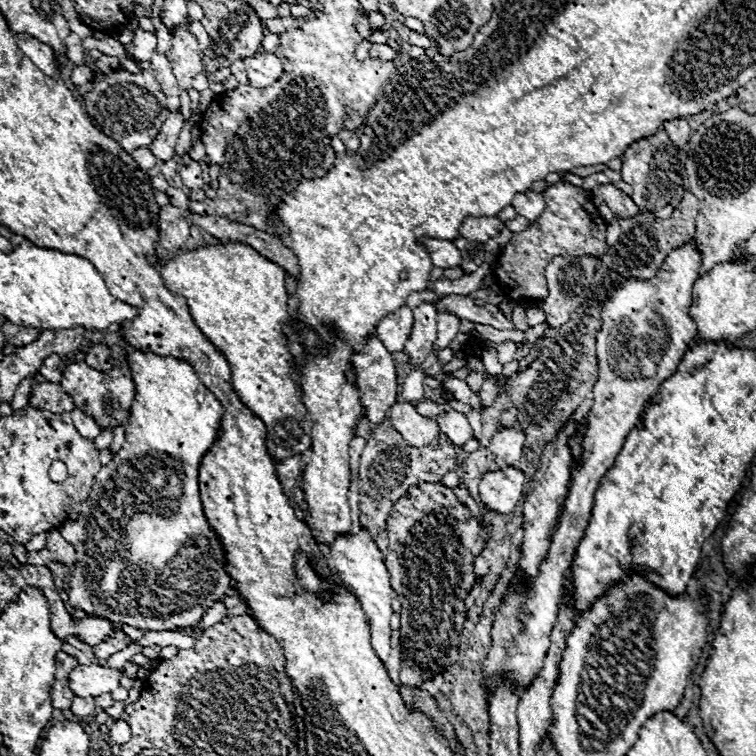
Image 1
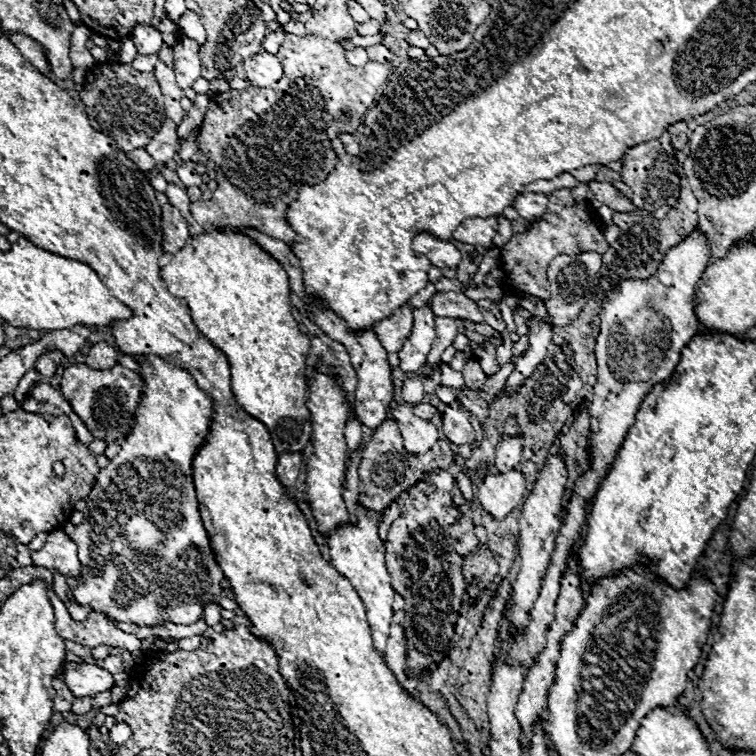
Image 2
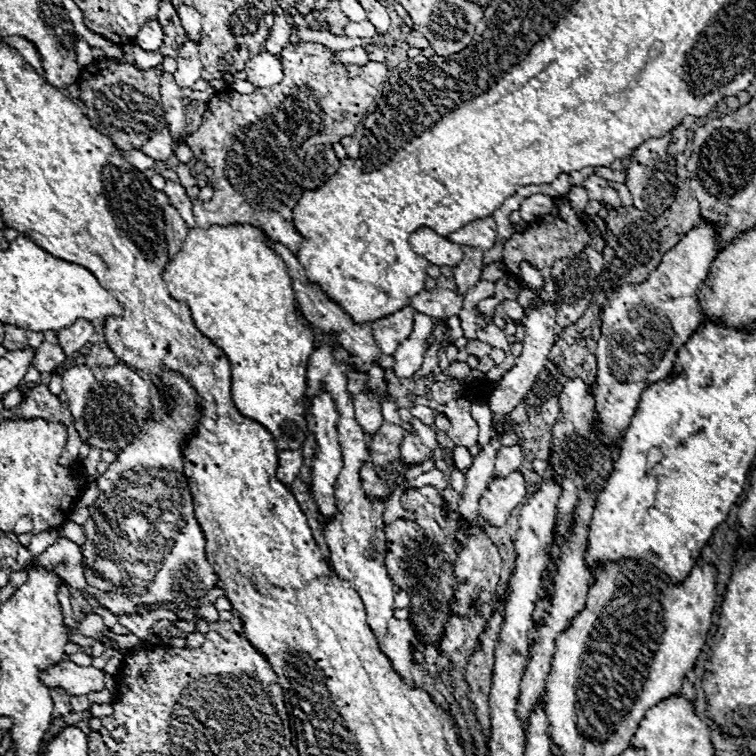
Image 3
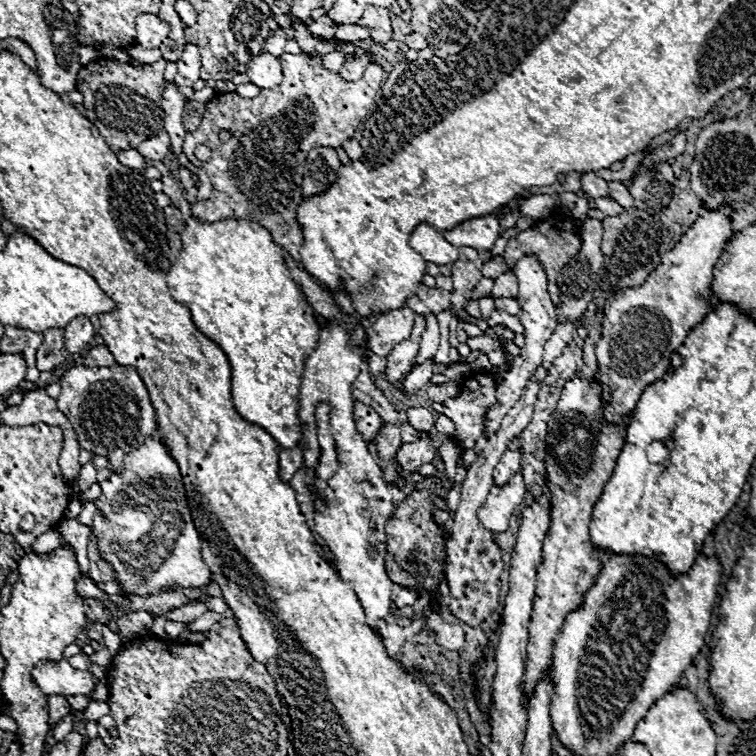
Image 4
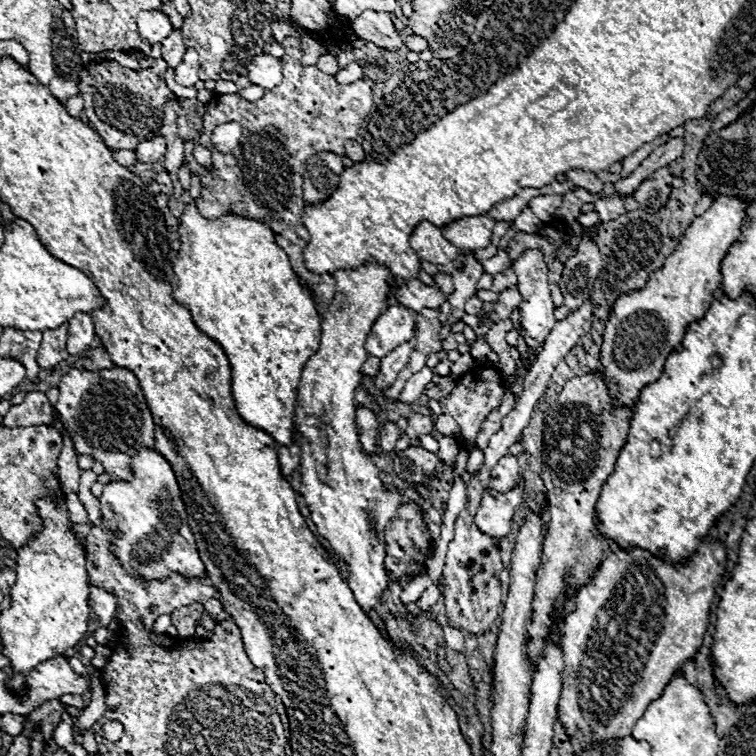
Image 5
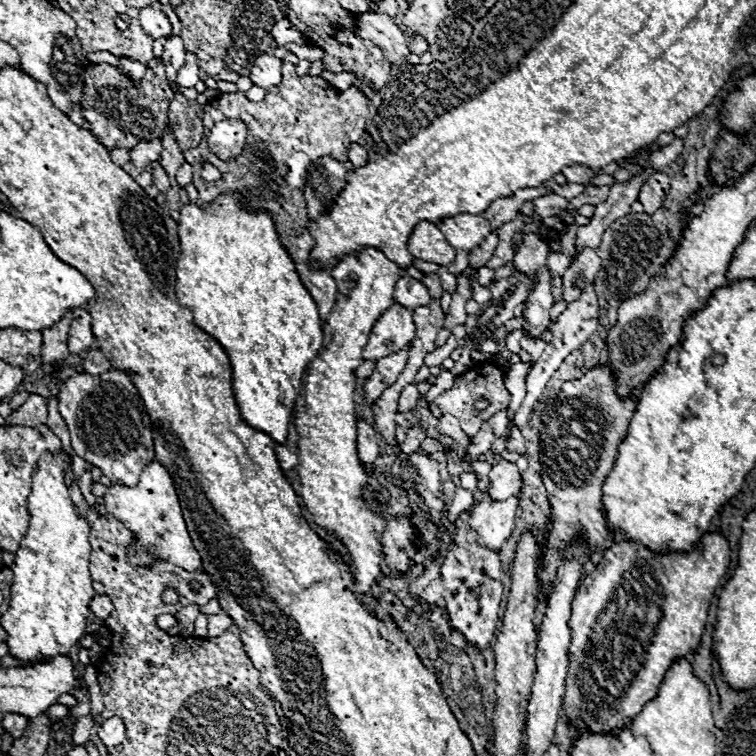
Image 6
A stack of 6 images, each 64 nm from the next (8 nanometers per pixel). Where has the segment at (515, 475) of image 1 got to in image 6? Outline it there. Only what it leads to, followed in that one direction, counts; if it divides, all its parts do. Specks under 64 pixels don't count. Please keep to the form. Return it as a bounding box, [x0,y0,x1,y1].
[468,494,516,552]

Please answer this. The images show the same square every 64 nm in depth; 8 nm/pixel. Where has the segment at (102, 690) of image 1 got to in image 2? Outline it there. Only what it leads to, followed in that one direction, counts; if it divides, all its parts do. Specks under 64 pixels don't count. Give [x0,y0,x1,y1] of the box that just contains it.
[62,662,116,698]

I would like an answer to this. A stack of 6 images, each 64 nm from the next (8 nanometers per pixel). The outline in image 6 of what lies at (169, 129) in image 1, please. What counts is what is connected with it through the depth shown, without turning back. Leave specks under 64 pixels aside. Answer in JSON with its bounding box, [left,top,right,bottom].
[130,138,162,166]

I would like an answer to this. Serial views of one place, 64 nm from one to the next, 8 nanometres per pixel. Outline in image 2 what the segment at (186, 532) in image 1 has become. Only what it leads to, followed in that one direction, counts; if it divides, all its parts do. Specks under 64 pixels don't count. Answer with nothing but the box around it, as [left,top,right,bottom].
[62,356,226,628]

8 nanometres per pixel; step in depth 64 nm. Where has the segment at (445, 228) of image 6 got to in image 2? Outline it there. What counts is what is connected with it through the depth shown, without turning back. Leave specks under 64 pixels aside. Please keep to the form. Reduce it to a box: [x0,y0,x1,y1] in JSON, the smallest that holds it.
[454,218,498,248]

